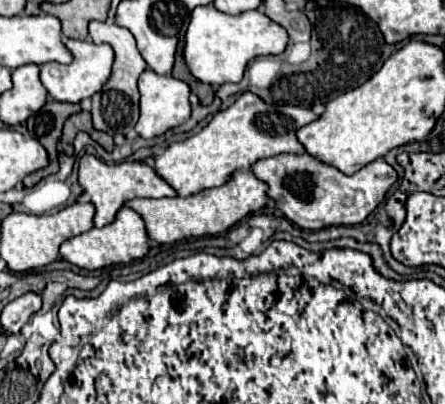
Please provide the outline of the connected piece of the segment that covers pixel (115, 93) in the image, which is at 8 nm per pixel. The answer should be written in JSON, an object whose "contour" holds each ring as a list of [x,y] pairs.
{"contour":[[[93,20],[89,24],[89,36],[95,44],[109,44],[115,52],[115,64],[113,64],[113,72],[109,76],[109,80],[105,82],[105,86],[101,88],[99,94],[93,94],[93,128],[107,132],[109,136],[117,136],[123,134],[127,136],[129,130],[135,128],[135,122],[139,118],[139,90],[137,90],[137,78],[139,74],[147,68],[147,62],[143,60],[143,56],[139,54],[137,46],[135,46],[135,38],[127,28],[121,28],[117,24],[107,24],[107,22],[97,22]]]}

